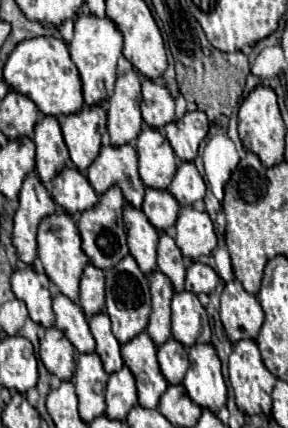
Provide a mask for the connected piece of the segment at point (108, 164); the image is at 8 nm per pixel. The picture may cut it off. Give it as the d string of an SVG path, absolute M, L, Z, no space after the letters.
M104 145L94 163L88 167L86 177L98 195L104 193L108 185L120 185L128 203L134 207L142 205L146 187L138 175L138 153L134 145Z

